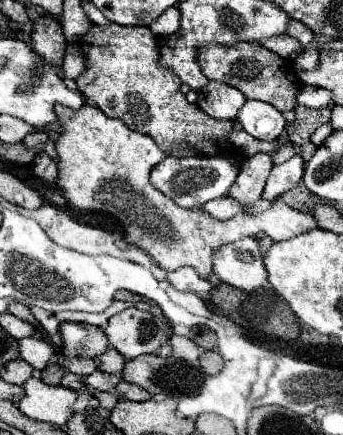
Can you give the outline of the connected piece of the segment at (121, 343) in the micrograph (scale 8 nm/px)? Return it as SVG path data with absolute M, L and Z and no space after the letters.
M127 308L109 320L105 330L109 344L125 358L155 354L171 338L171 326L165 318L153 316L149 310Z

